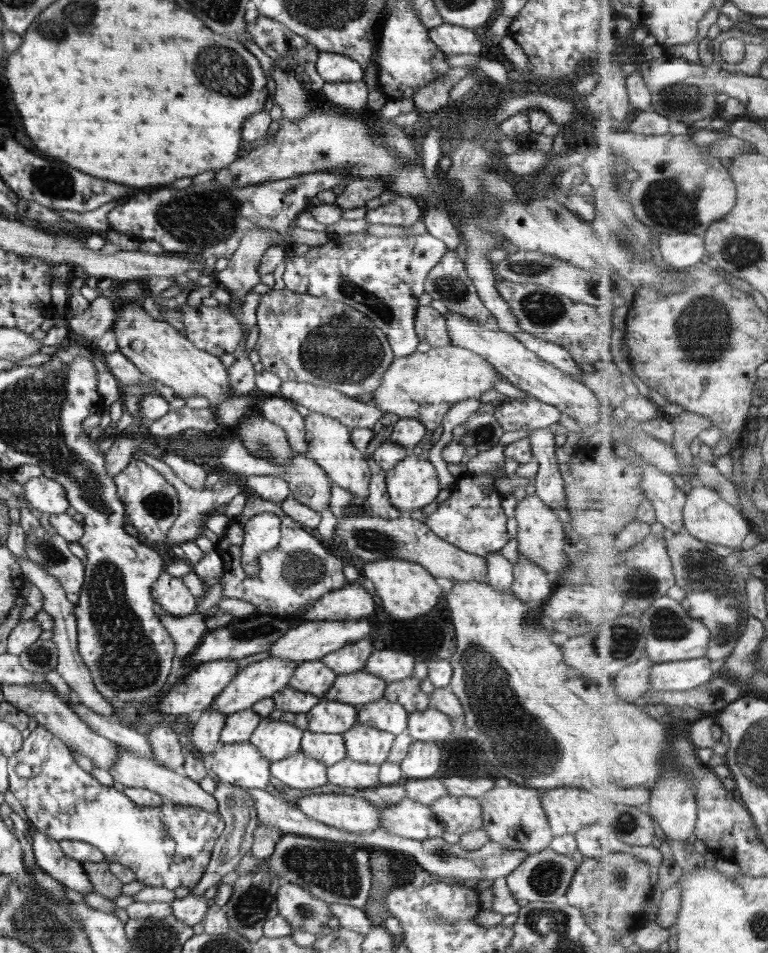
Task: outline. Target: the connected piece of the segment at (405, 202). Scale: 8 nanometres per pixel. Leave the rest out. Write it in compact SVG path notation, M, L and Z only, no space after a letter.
M410 195L398 197L379 207L374 205L365 214L370 224L392 224L394 226L410 226L424 216L426 210Z

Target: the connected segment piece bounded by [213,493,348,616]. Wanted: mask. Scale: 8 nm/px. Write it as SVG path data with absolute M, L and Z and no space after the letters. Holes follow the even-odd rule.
M250 493L244 511L240 516L231 518L226 535L219 538L213 551L220 556L224 566L224 576L221 580L223 597L251 602L256 606L256 612L262 614L298 614L322 595L348 584L343 574L344 564L340 558L333 556L328 543L306 532L304 526L300 526L282 511L280 504L263 500ZM264 512L276 514L280 518L282 539L276 548L259 558L260 573L256 578L250 578L241 566L243 527L252 516Z

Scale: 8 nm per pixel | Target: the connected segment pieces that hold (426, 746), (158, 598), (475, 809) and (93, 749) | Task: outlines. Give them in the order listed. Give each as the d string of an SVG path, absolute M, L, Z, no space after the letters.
M412 740L408 753L399 764L402 778L432 778L440 768L440 748L435 741Z
M162 573L152 584L151 595L153 600L160 603L172 616L192 614L198 604L198 599L182 584L181 578L174 578L167 573Z
M450 794L436 799L430 808L446 832L461 836L483 826L480 799Z
M2 684L1 689L6 702L28 713L38 725L47 728L76 752L90 758L94 765L109 770L115 763L118 756L117 744L92 730L91 725L86 724L81 716L78 716L63 699L56 696L54 691L34 690L29 686L18 684Z

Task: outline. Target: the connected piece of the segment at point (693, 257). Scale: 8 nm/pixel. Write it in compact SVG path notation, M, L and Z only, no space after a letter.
M663 233L658 249L663 262L679 269L702 262L709 252L705 235L694 233Z

